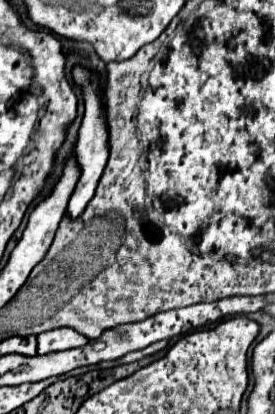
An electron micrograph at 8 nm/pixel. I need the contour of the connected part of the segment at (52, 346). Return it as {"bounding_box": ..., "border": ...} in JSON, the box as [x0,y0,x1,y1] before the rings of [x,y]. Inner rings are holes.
{"bounding_box":[36,328,88,356],"border":[[[58,328],[58,330],[50,330],[46,334],[38,334],[38,342],[36,342],[36,354],[44,356],[50,352],[62,352],[62,350],[70,350],[70,348],[80,348],[88,344],[88,340],[78,334],[76,330],[70,328]]]}

